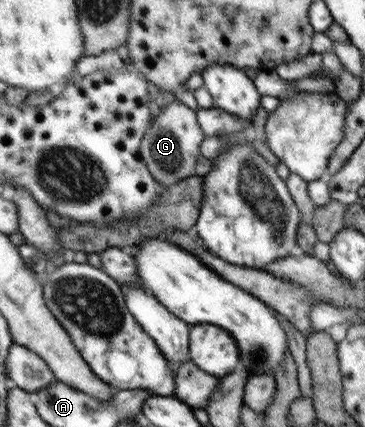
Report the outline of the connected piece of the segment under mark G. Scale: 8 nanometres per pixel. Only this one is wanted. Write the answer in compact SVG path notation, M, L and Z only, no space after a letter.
M177 99L168 103L164 111L150 120L148 129L141 139L140 156L146 162L152 177L158 183L169 186L196 175L194 167L198 155L201 154L200 145L204 138L196 112Z

